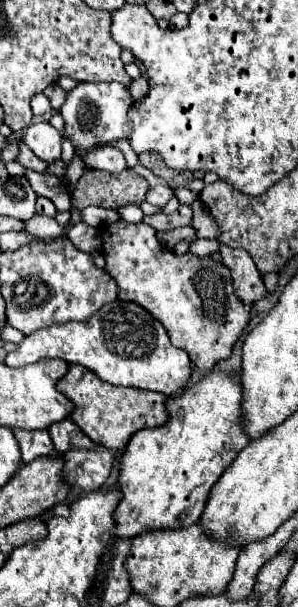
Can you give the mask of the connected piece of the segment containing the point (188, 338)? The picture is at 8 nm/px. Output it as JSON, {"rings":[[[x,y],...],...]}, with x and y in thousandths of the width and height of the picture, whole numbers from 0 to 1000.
{"rings":[[[413,361],[352,374],[339,381],[339,394],[346,394],[339,420],[359,430],[352,446],[393,463],[399,493],[453,496],[473,506],[487,506],[500,516],[513,516],[520,526],[534,526],[547,539],[560,542],[574,565],[628,578],[634,591],[674,614],[695,614],[735,591],[762,591],[775,585],[789,562],[802,558],[802,552],[836,532],[836,512],[809,499],[809,493],[789,486],[789,476],[775,466],[775,446],[735,427],[661,423],[641,417],[594,420],[527,397],[513,374],[487,367],[466,367],[466,371],[426,367]]]}

